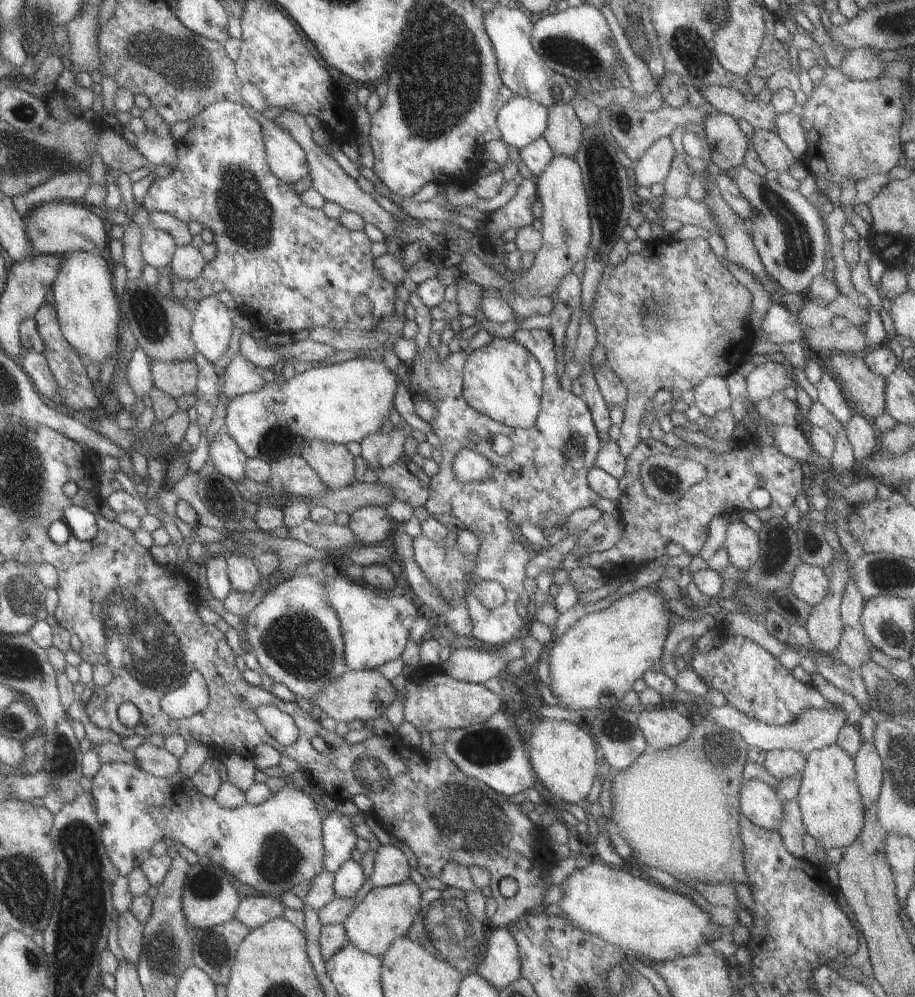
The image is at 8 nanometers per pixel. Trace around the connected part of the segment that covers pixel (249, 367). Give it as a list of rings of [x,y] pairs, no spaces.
[[[238,352],[231,356],[220,376],[222,378],[220,390],[225,393],[228,400],[243,393],[259,390],[267,384],[257,373],[257,367],[243,355]]]

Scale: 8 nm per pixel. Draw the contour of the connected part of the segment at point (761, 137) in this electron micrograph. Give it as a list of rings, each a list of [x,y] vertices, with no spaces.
[[[753,129],[747,142],[761,164],[774,174],[787,170],[788,166],[795,161],[791,151],[773,131]]]

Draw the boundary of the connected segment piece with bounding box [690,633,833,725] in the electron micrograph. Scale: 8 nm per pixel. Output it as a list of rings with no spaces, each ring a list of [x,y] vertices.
[[[730,633],[721,639],[721,644],[709,650],[707,654],[697,653],[693,656],[690,664],[707,688],[713,688],[723,694],[727,705],[768,725],[786,725],[805,709],[833,707],[810,682],[801,683],[795,680],[790,670],[779,665],[777,657],[757,643]]]

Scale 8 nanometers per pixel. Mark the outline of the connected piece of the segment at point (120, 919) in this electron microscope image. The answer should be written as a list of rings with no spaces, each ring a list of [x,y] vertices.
[[[128,911],[117,916],[117,938],[124,961],[136,964],[142,943],[143,925]]]

